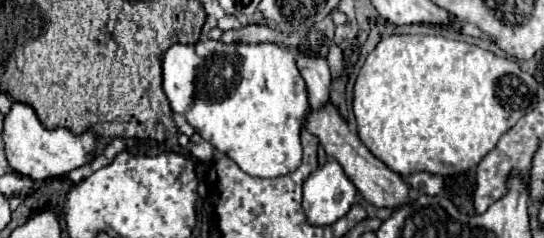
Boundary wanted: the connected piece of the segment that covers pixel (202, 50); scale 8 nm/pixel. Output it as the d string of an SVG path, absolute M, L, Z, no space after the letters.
M202 38L194 44L174 44L162 56L162 86L172 110L182 114L204 140L234 160L246 174L276 178L294 172L302 164L300 132L310 104L294 50L272 42L224 44L222 40L210 38Z

